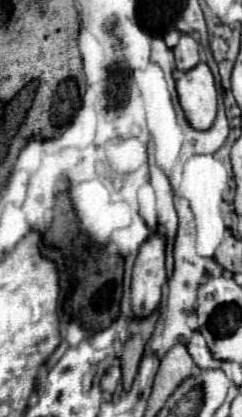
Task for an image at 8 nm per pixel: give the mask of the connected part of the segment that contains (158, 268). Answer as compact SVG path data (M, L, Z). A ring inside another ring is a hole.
M152 234L138 252L132 272L132 306L134 318L142 320L158 310L162 284L166 282L164 272L164 236Z

